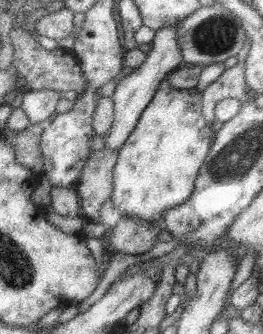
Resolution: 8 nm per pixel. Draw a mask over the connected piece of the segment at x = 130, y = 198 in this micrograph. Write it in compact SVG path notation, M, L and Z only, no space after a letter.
M164 79L138 116L133 132L129 134L119 152L116 152L117 160L112 174L113 188L109 198L113 208L121 215L139 217L142 221L153 224L160 221L161 213L165 209L185 202L193 190L198 170L212 144L209 129L210 126L201 115L201 94L195 88L172 88L167 79Z

